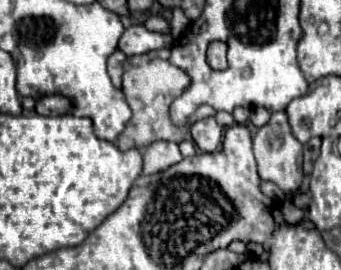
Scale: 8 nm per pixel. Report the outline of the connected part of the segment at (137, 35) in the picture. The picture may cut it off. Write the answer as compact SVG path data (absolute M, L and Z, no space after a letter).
M134 24L134 26L124 30L124 34L118 42L118 48L126 56L136 56L136 54L146 54L146 52L152 52L152 50L160 50L160 48L170 48L172 44L174 44L172 36L150 32L144 26Z

